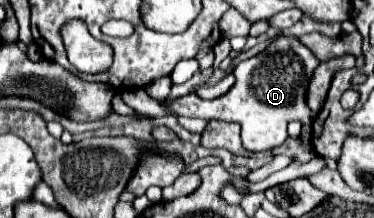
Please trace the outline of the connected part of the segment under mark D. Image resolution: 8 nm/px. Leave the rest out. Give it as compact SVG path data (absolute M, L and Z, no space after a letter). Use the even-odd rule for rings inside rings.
M283 36L267 46L265 52L247 58L237 64L233 74L237 76L231 90L215 100L203 100L195 92L181 96L171 104L175 116L205 118L205 120L229 120L241 124L243 146L251 152L265 152L281 146L287 140L287 124L291 120L301 120L309 124L313 120L307 108L307 86L319 58L295 36Z

